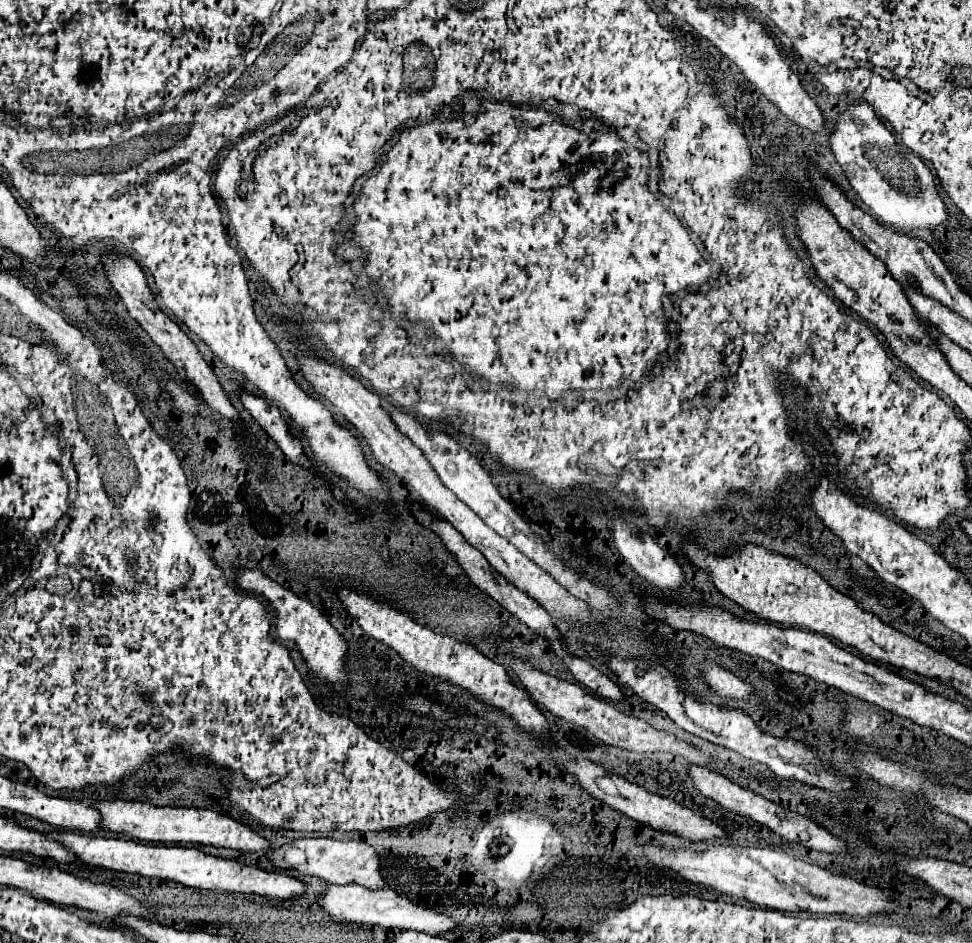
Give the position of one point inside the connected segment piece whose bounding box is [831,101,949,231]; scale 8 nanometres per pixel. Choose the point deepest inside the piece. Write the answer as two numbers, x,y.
892,181

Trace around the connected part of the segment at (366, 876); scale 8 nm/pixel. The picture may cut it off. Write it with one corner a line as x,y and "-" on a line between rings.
317,837
317,839
297,839
289,845
283,845
267,855
267,859
277,865
279,869
295,869
301,875
315,875
323,879
325,883
335,883
335,885
347,885
347,883
361,883
365,887
385,887
385,881
381,877
381,857
377,851
359,841
337,841
337,839
327,839
327,837

